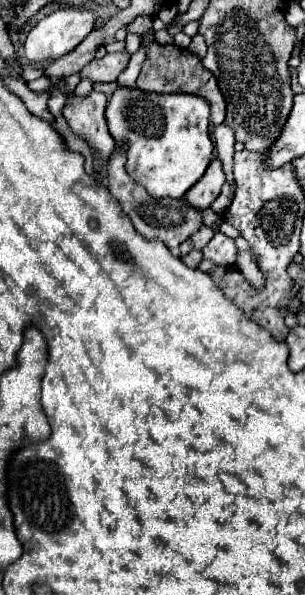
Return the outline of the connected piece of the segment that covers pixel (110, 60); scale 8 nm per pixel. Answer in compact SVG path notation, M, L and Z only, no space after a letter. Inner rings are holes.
M127 51L107 53L103 59L93 59L83 71L81 77L89 77L93 81L117 81L119 73L125 71L129 61Z

